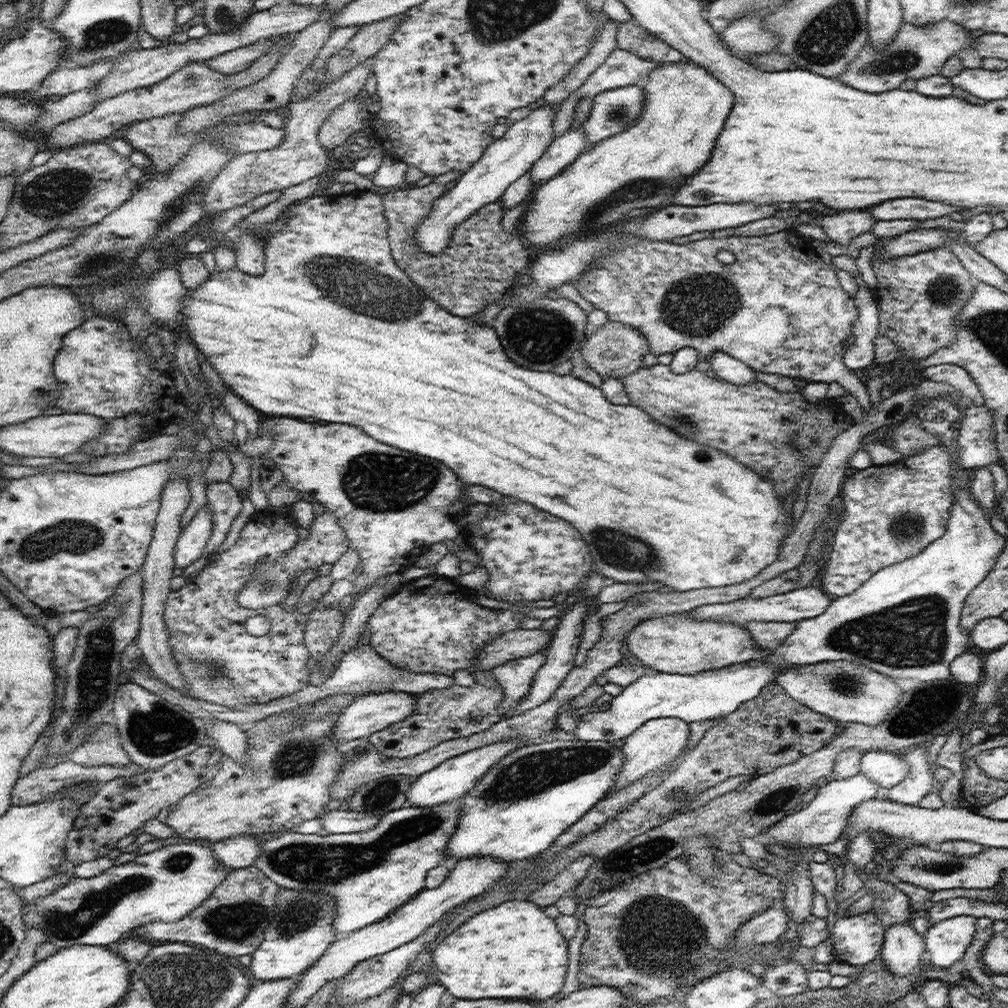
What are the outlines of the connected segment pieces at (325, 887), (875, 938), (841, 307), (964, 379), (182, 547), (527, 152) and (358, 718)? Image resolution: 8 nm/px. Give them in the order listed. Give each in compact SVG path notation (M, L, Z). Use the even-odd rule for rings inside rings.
M463 798L437 804L434 808L404 805L380 817L380 822L370 830L346 834L301 834L286 833L265 840L255 865L282 889L310 889L324 891L335 896L337 915L333 922L336 932L356 932L369 924L380 922L389 913L408 902L425 888L425 880L431 868L440 863L451 863L445 853L448 841L456 832Z
M872 911L831 920L835 959L854 967L869 964L880 955L886 931Z
M796 228L778 230L776 234L768 236L733 236L721 239L707 238L698 241L684 240L684 244L674 244L669 240L659 241L638 237L624 242L621 247L606 251L603 259L600 262L596 262L596 264L591 264L590 268L586 269L581 274L581 277L576 280L575 285L578 292L588 302L592 302L594 309L604 310L609 320L628 324L639 330L649 342L649 352L657 357L660 354L670 353L672 355L681 348L692 347L699 352L700 359L709 362L714 352L722 351L745 362L755 372L781 374L791 379L799 377L809 382L837 382L840 387L846 390L846 393L855 395L864 413L868 413L873 407L869 399L866 379L863 376L851 373L843 361L843 356L849 347L848 342L852 336L852 325L859 317L855 299L841 287L837 273L822 262L820 255L811 247L810 239L802 236L796 231ZM722 248L734 254L736 259L733 264L722 264L716 259L717 250Z
M938 364L924 369L925 377L936 382L944 382L951 384L959 390L958 395L966 396L976 406L985 404L982 394L980 394L979 386L974 382L972 375L957 364Z
M206 504L196 512L188 526L181 530L173 552L177 568L185 569L196 562L204 554L212 533L212 511Z
M546 104L531 110L529 116L510 126L504 136L493 139L480 160L462 173L452 189L445 189L439 199L435 200L430 214L415 230L415 241L423 251L440 254L447 247L455 224L472 219L474 213L485 204L500 201L510 184L516 182L527 170L531 170L532 165L546 152L556 137L552 128L556 112L557 108Z
M384 691L360 695L342 710L342 714L337 718L333 735L338 742L355 738L367 739L371 734L387 728L390 724L407 719L415 711L416 703L417 698L404 691Z

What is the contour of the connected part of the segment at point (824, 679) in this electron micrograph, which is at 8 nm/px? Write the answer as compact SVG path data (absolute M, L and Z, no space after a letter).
M830 660L824 663L792 665L773 678L788 696L809 706L814 712L826 715L837 722L879 725L898 704L903 693L894 679L876 672L873 668L849 660Z

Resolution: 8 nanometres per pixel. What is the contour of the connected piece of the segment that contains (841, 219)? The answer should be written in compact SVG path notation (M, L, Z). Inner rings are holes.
M842 210L840 214L823 215L817 223L832 241L839 242L848 248L854 236L869 232L877 220L870 214L870 210L866 210L866 212Z

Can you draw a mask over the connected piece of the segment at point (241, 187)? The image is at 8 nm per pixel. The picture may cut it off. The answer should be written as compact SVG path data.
M369 59L361 62L335 82L319 89L317 94L310 95L306 99L290 101L288 104L290 114L285 122L285 137L282 144L270 150L246 152L228 159L203 194L201 205L205 214L213 216L218 212L242 206L261 194L282 192L330 169L328 150L319 141L323 123L337 106L363 92L363 86L370 74L372 74L372 60Z

